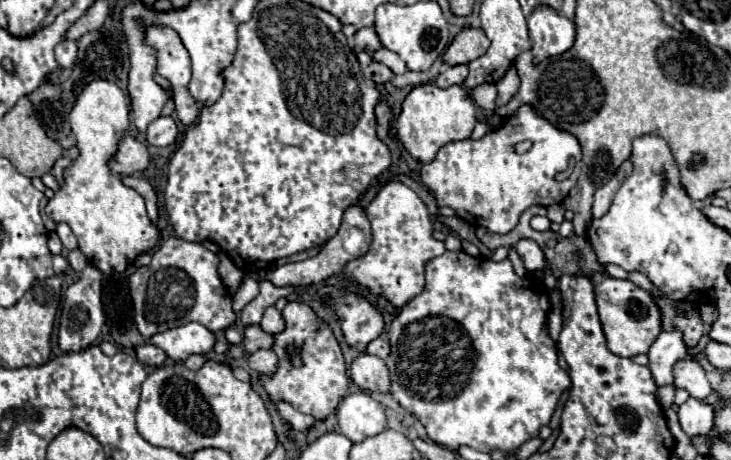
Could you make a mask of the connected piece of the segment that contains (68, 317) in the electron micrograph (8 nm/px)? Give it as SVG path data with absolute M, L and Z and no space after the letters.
M88 265L80 279L68 287L66 291L66 301L62 307L62 315L60 315L60 327L58 327L58 347L64 353L70 351L82 351L86 347L90 347L92 343L96 343L100 329L104 325L104 311L102 311L102 273L94 267Z

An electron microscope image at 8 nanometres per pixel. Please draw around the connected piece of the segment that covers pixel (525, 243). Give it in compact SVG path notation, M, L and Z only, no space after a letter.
M520 239L520 241L514 245L514 249L516 249L516 253L522 257L526 271L534 273L534 271L546 267L544 253L542 253L542 249L536 245L536 241L532 241L532 239Z

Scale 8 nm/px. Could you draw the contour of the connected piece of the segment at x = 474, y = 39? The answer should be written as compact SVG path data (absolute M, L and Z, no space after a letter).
M462 29L454 41L450 43L450 47L444 53L444 63L446 65L462 65L462 63L470 63L474 59L478 59L480 55L486 53L486 49L490 47L490 41L486 37L486 33L482 29Z

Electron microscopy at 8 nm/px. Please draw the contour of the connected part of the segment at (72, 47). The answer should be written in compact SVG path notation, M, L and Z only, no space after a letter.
M62 41L62 43L56 47L56 61L58 61L60 69L72 67L74 61L76 61L76 55L78 55L76 41Z

